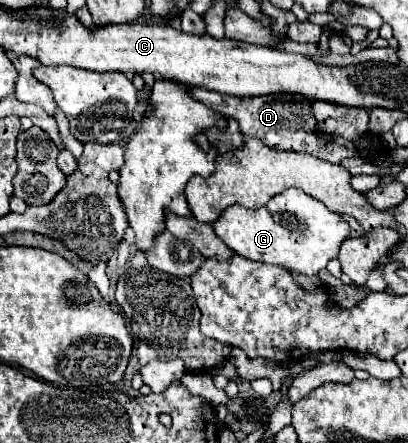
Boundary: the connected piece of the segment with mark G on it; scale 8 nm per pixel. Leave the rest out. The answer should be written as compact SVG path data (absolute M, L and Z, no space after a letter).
M287 188L281 194L275 194L265 206L255 208L255 210L245 208L245 206L229 206L221 212L219 220L213 224L213 230L235 254L247 260L279 264L289 270L299 270L305 276L315 276L319 270L323 270L327 262L337 256L339 242L343 242L343 238L349 236L347 222L339 214L327 210L315 198L307 196L301 188Z

